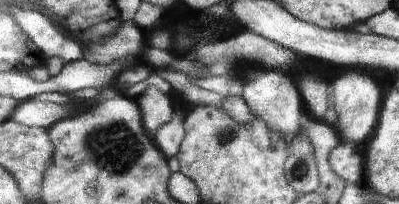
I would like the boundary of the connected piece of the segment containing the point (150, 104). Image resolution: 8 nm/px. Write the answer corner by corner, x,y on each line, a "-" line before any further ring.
148,86
140,96
138,104
144,110
144,122
152,134
156,134
170,118
174,116
174,104
166,92
162,92
158,86

